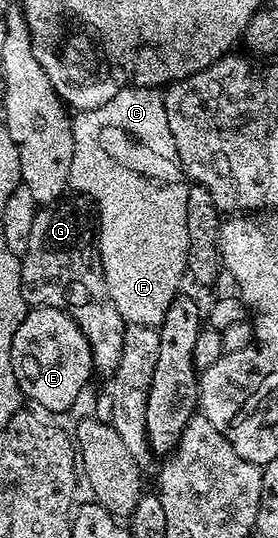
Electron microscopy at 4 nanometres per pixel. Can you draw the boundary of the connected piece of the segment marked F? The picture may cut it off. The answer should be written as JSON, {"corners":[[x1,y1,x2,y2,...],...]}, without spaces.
{"corners":[[86,109,79,110,72,117,72,134,74,135,74,159,70,163,70,175,68,176,69,186,74,190,77,189,77,194,87,195,94,202,94,209,100,212,100,221,98,217,98,252,100,254,100,262,104,268,104,278,108,284,110,291,110,299,114,299,114,307,118,307,118,311,123,315,125,322,131,325,150,325,159,327,162,319,166,319,166,307,175,299,177,293,181,292,182,285,180,280,185,280,186,270,188,267,188,236,186,235,186,225,180,225,180,209,168,209,168,199,164,199,162,195,152,193,152,179,136,179,136,167,132,161,132,145,128,145,128,139,124,137,110,137,112,133,100,133,100,127,94,125,96,119,94,115,86,115]]}

